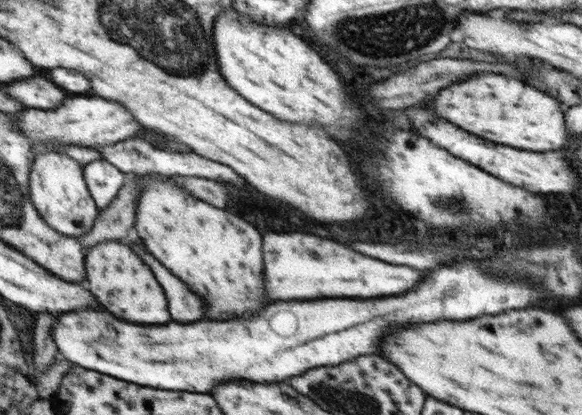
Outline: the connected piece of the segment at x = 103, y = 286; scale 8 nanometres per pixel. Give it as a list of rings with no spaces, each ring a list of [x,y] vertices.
[[[101,241],[95,243],[85,253],[85,281],[90,293],[99,297],[99,309],[115,315],[121,322],[153,323],[165,325],[171,321],[165,305],[165,297],[151,271],[143,265],[139,257],[129,251],[129,245],[121,241]]]

